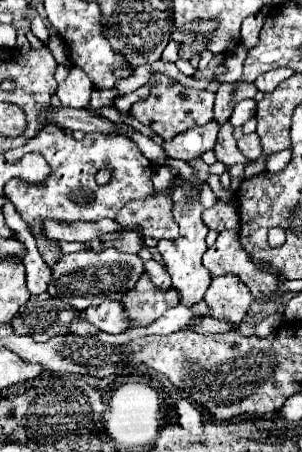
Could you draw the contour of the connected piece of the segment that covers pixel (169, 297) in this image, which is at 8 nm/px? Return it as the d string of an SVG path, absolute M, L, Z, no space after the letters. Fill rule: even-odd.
M142 274L132 292L122 298L124 308L130 314L132 326L148 326L158 320L168 308L178 306L178 292L172 288L168 292L158 290L148 274Z

